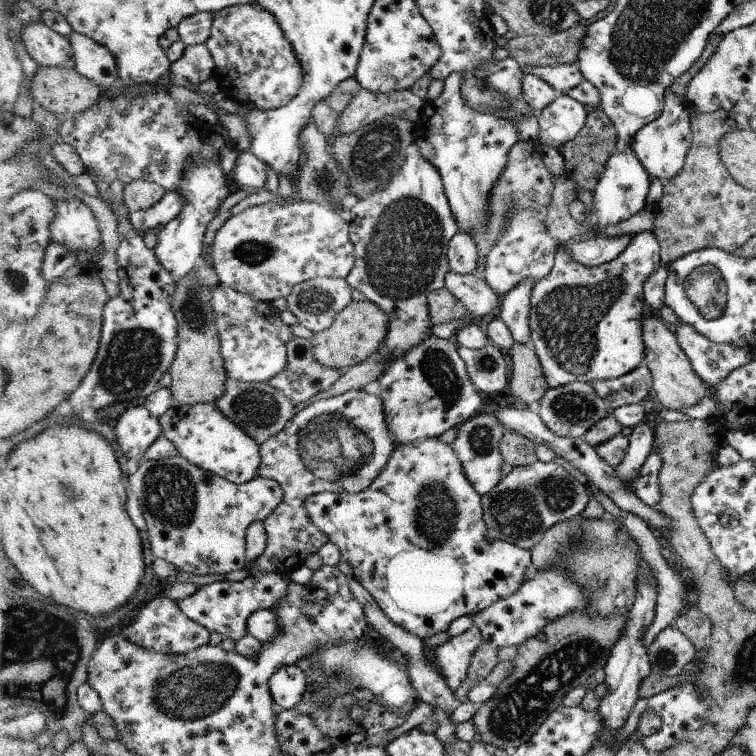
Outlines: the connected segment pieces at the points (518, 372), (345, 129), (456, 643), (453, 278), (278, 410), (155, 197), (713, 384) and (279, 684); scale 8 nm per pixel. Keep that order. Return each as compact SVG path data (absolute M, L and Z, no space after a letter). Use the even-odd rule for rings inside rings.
M515 344L507 352L512 358L510 394L516 402L536 409L549 389L538 354L530 344Z
M361 88L351 102L338 114L337 133L352 133L387 115L402 117L414 123L419 119L423 100L410 89L390 93L372 93Z
M473 625L460 636L450 638L448 642L432 650L443 670L442 677L452 692L466 678L472 656L482 642L480 630Z
M449 273L445 288L463 303L469 317L480 324L497 316L502 305L500 297L491 290L482 276L476 273L470 275Z
M229 380L224 397L216 404L231 420L238 423L244 432L251 436L260 446L271 437L279 434L295 414L295 405L269 382L243 382Z
M134 181L125 188L125 205L131 213L151 210L163 202L168 190L151 181Z
M680 322L674 330L695 374L711 391L722 384L724 378L754 359L752 350L713 342L690 324Z
M296 665L286 666L271 678L270 688L278 710L295 709L310 688L309 674Z

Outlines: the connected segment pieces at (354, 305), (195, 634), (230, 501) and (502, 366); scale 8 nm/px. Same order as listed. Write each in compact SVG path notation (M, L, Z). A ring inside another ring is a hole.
M351 302L336 318L332 325L324 331L314 333L310 342L314 351L314 358L320 364L332 369L352 367L365 362L372 354L375 354L384 344L387 338L388 326L391 319L374 302Z
M159 597L149 600L140 611L138 620L126 628L124 636L144 649L156 650L160 653L184 655L192 653L205 645L210 645L211 631L195 622L184 613L179 602L172 598Z
M181 454L168 459L147 459L132 476L132 486L140 496L153 554L175 565L179 571L193 575L226 575L246 568L247 530L255 521L263 522L283 502L283 488L274 479L256 476L252 481L238 485L196 466Z
M489 344L482 349L458 348L459 356L467 366L467 374L474 389L489 399L494 392L502 392L508 384L508 364L502 352Z

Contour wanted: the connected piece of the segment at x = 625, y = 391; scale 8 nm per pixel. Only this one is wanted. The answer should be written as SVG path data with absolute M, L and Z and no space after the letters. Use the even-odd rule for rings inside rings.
M642 364L639 368L624 377L606 381L595 381L592 384L599 398L606 400L609 412L622 405L639 403L653 390L654 379L650 368Z

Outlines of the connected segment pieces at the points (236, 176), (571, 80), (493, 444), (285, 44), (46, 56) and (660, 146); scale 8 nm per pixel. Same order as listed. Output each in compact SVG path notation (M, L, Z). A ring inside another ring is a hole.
M249 151L240 152L235 170L231 174L235 190L257 191L264 189L267 164Z
M563 63L550 67L524 67L523 73L531 73L555 88L558 94L567 94L568 91L578 87L585 79L580 73L576 63L572 65Z
M489 400L489 405L485 406L485 410L481 411L481 414L476 414L475 417L457 427L458 436L452 444L455 454L463 464L467 479L480 496L486 495L502 480L502 439L505 436L505 428L500 422L498 414L499 411Z
M257 3L229 7L215 14L212 37L206 45L212 52L218 69L215 71L223 91L236 99L242 107L269 111L280 109L300 93L304 82L304 66L300 64L288 38L283 34L278 20L270 11L264 10Z
M43 21L28 24L23 40L27 45L27 54L42 67L69 67L76 63L71 39Z
M671 91L667 93L667 102L663 106L662 113L656 121L645 125L637 134L634 141L636 158L653 178L661 182L671 180L680 174L687 154L694 143L694 135L691 130L692 110L685 98L680 98Z

